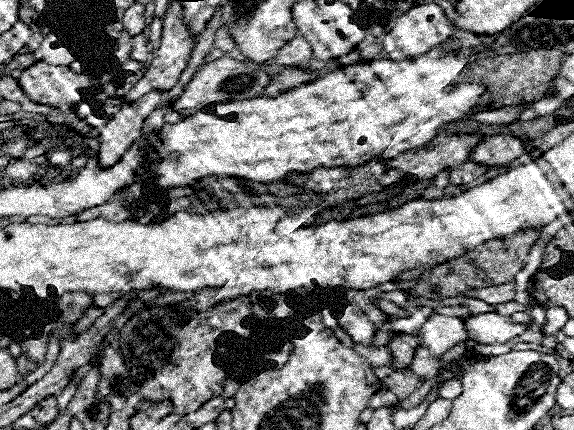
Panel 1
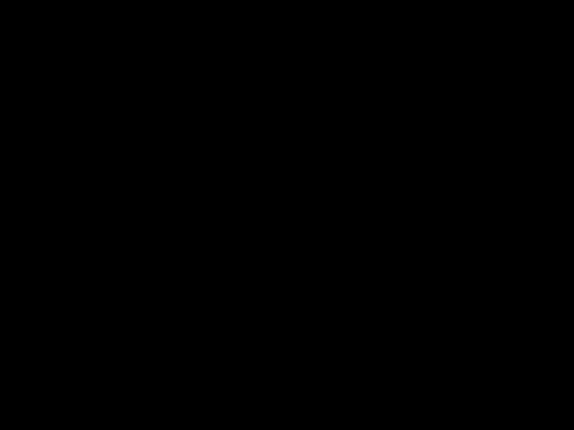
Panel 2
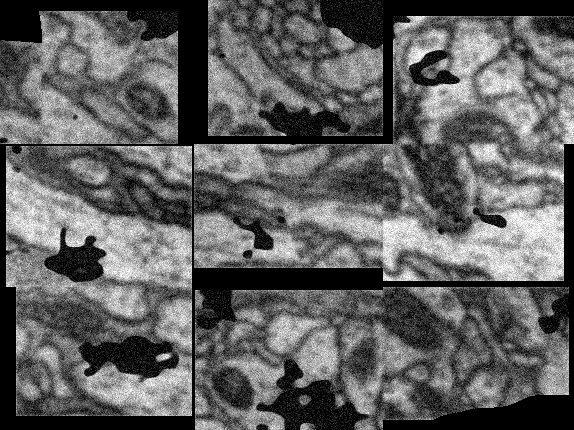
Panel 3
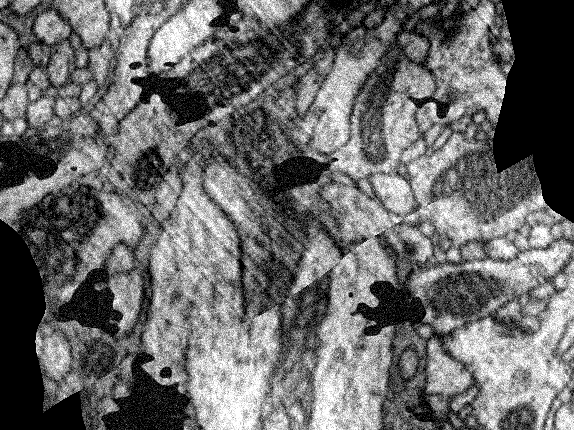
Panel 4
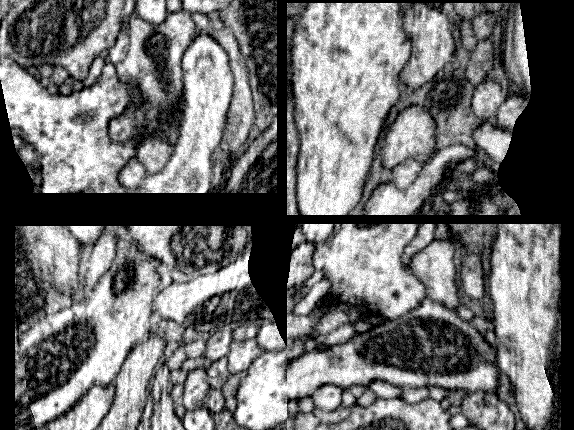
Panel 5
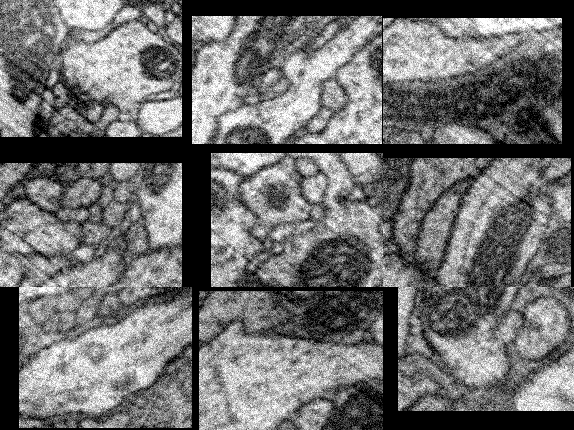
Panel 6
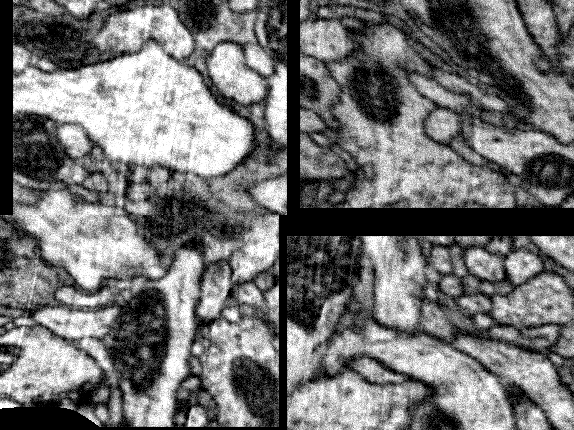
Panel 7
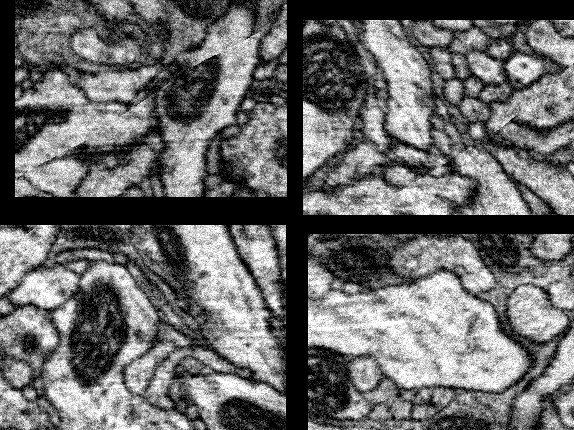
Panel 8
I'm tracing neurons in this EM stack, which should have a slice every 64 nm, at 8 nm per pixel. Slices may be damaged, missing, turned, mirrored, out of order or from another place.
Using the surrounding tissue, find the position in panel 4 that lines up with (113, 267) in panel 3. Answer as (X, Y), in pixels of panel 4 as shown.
(371, 382)

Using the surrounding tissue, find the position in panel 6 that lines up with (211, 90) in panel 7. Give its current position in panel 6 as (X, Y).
(573, 357)

